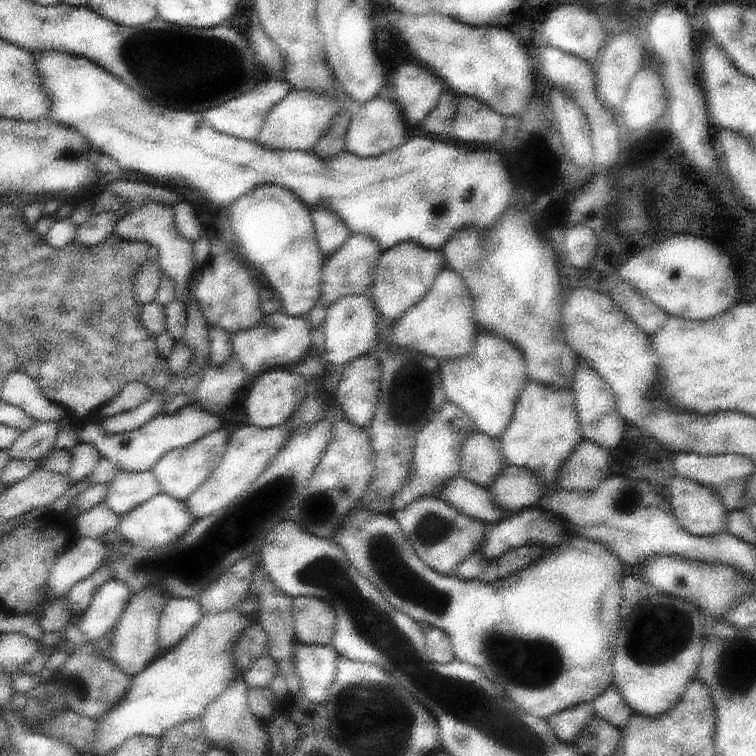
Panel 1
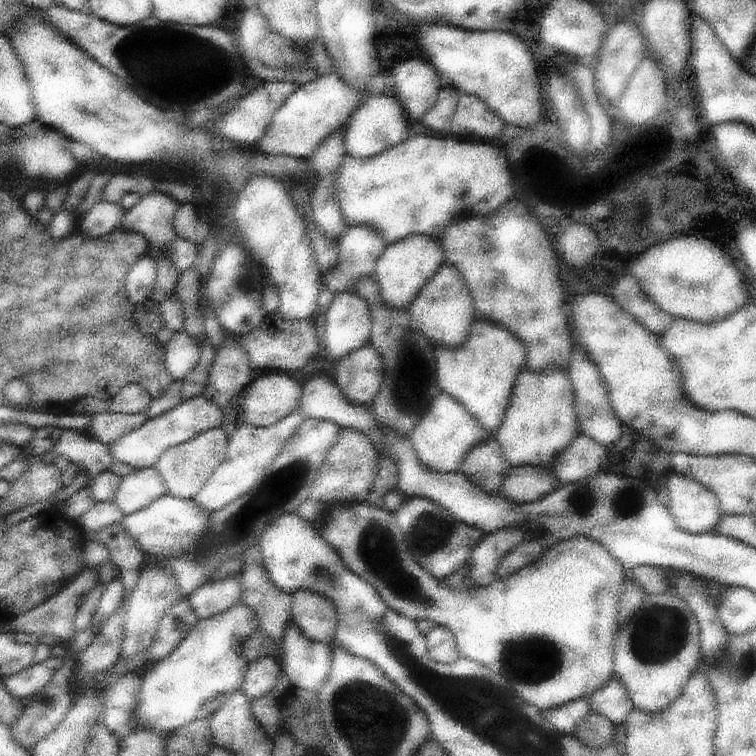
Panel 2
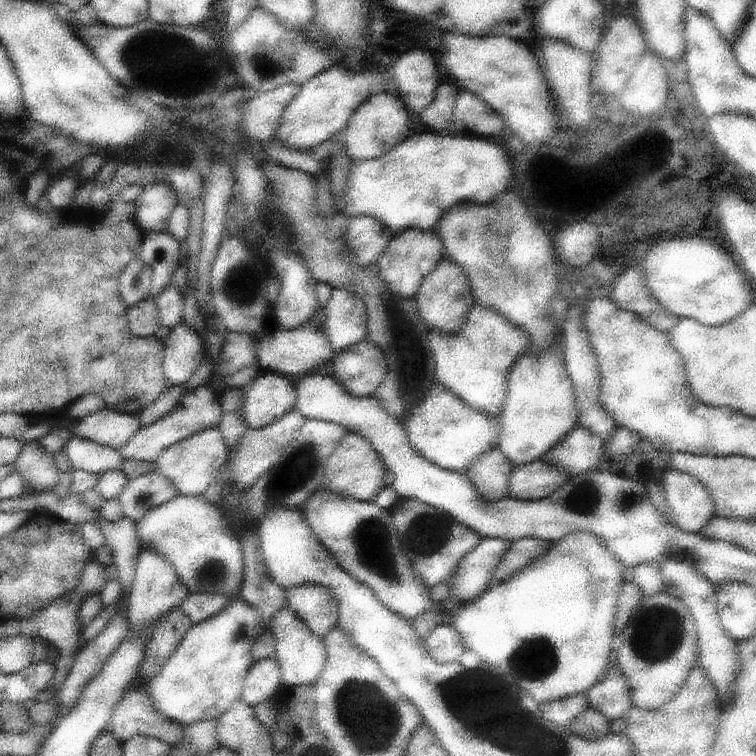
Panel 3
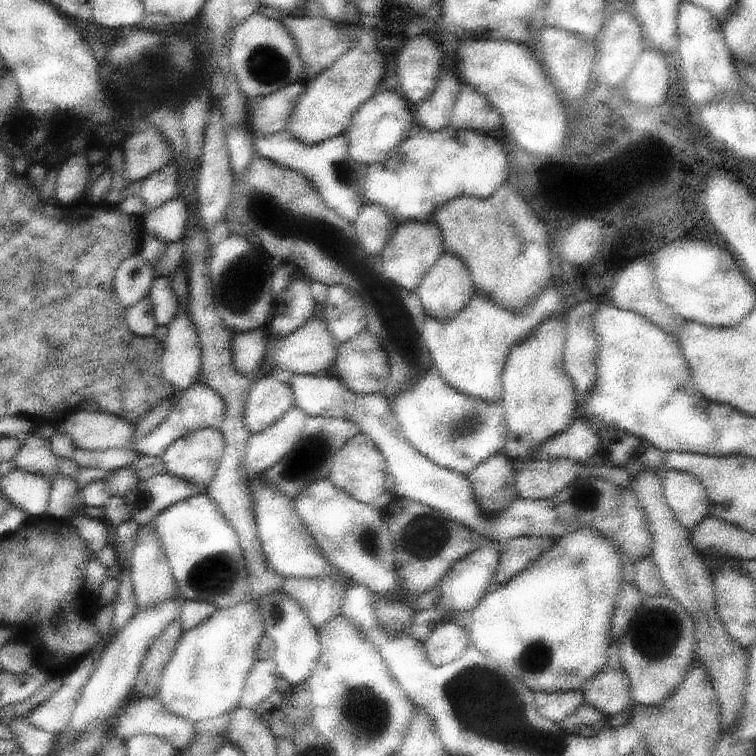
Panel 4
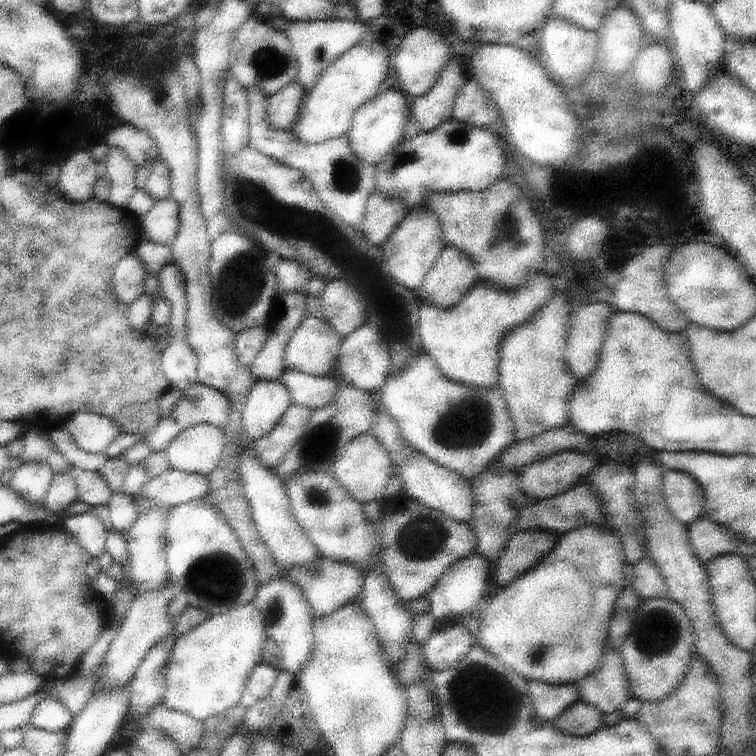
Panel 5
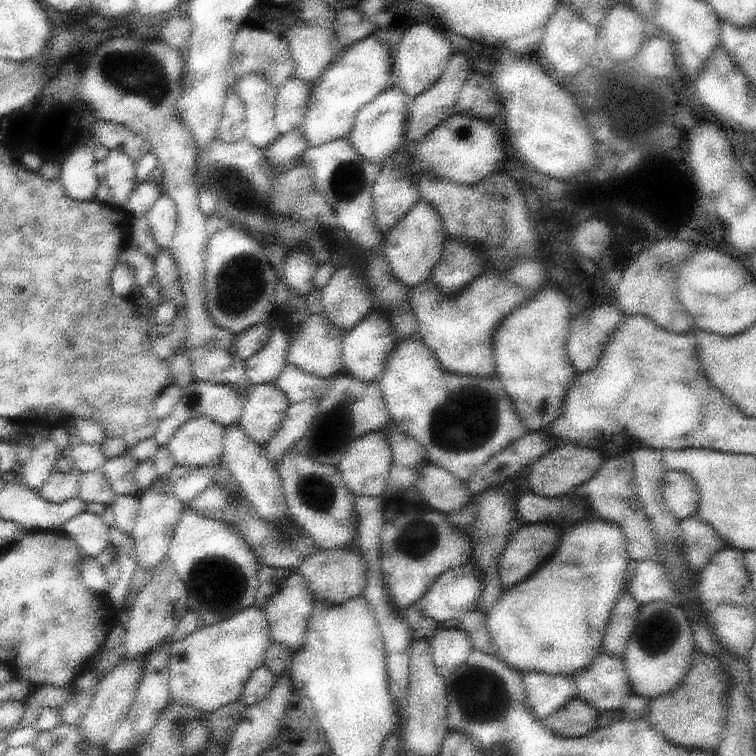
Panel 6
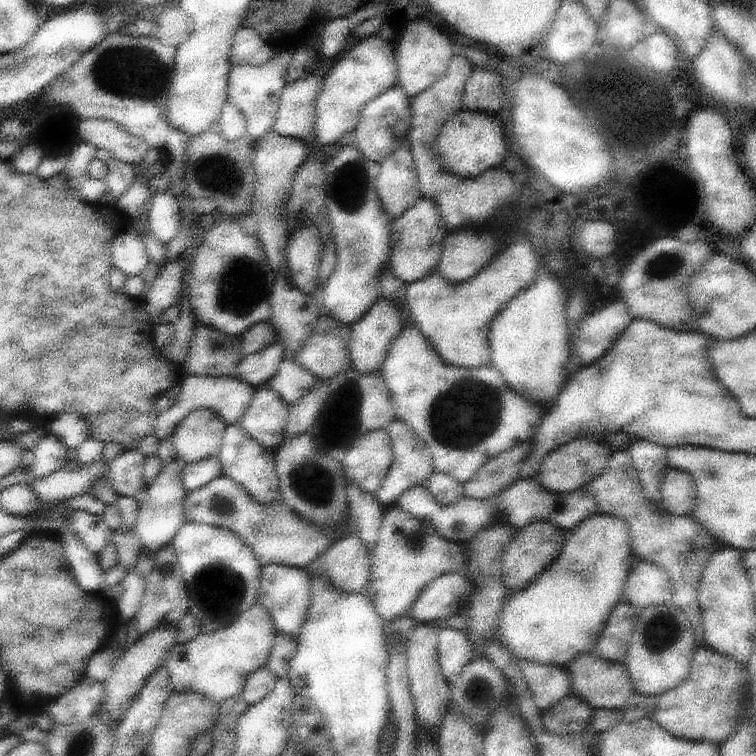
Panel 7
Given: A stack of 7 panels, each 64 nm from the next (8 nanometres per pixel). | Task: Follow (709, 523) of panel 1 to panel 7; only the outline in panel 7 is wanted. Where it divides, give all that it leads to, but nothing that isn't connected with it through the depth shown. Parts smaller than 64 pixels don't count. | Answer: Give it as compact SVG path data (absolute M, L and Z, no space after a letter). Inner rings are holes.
M667 468L661 486L661 504L673 516L691 516L699 502L697 482L691 474Z

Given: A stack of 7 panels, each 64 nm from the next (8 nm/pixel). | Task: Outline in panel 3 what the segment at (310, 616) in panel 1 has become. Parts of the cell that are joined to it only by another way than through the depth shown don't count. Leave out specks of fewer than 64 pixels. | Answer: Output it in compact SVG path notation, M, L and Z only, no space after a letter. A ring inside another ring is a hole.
M301 584L295 588L287 588L285 594L295 614L307 620L311 630L315 630L321 638L325 638L339 624L341 604L331 588Z

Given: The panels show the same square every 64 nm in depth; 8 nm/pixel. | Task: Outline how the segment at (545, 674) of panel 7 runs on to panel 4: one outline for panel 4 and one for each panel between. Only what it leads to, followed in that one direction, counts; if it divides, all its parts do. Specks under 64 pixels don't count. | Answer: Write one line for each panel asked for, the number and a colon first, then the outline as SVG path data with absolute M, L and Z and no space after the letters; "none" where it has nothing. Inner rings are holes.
4: M573 690L573 692L551 692L535 694L535 710L539 716L551 724L559 724L565 716L569 716L577 706L583 702L583 692Z
5: M527 680L531 688L531 704L535 706L535 716L543 722L555 722L561 718L571 704L579 700L579 690L575 684L543 684L539 680Z
6: M523 672L527 704L537 720L545 720L575 700L575 682L571 676L549 676L543 672Z

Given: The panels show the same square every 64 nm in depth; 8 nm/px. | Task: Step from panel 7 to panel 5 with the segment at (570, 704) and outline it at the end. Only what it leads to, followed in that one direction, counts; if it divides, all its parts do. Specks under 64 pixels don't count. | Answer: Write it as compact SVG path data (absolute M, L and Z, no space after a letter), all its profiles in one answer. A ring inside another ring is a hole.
M577 702L577 704L571 704L571 708L561 718L555 718L553 728L567 736L577 734L577 736L585 738L603 728L601 718L603 718L601 712L597 712L593 706L589 706L585 702Z

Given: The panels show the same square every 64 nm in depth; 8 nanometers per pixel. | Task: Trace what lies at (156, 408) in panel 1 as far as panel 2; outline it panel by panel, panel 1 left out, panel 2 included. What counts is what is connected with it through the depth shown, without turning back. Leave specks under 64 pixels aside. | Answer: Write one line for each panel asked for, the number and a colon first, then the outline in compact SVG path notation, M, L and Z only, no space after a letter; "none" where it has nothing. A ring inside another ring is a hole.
2: M147 412L139 414L103 414L103 416L93 416L91 424L83 430L87 436L99 442L119 442L121 438L129 436L131 432L139 430L149 422Z

